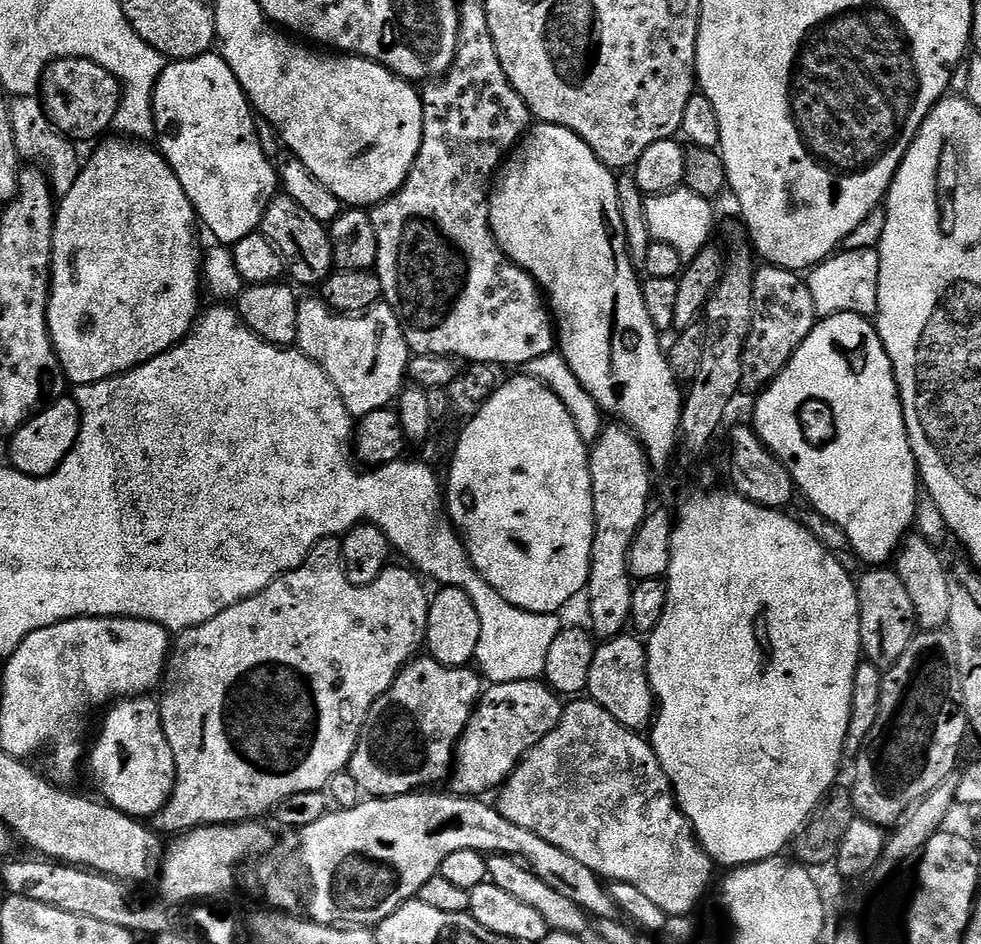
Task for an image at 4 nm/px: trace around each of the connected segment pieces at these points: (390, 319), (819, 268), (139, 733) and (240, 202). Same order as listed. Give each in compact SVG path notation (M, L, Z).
M323 299L300 300L298 310L298 338L295 347L304 353L320 367L334 382L346 410L354 418L370 414L374 410L382 410L389 407L399 397L406 387L406 377L410 372L410 349L400 320L394 314L394 310L386 303L379 303L360 313L359 316L342 316L332 311Z
M877 249L837 250L807 273L810 298L814 298L817 317L834 314L858 314L875 317L878 310L878 274L880 254Z
M142 695L115 701L107 709L96 745L90 748L92 776L100 787L99 795L112 808L137 818L151 818L163 810L178 775L178 756L164 733L160 705L148 699L152 698Z
M205 54L193 60L165 63L164 73L160 75L160 83L156 86L155 99L158 101L158 151L174 170L174 174L178 174L178 182L182 182L182 190L186 190L186 198L190 198L199 223L208 227L209 234L216 239L213 241L224 246L236 244L251 232L257 231L266 210L278 195L276 165L258 142L258 120L254 109L248 102L244 87L238 82L234 70L230 70L223 55Z

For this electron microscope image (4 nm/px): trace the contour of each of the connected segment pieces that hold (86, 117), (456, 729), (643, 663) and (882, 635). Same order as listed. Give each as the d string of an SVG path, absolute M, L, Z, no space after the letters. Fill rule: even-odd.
M65 56L53 59L43 76L44 112L63 136L73 142L81 142L95 136L103 137L103 132L112 128L122 99L122 85L114 72L107 72L82 56Z
M413 658L398 678L394 678L390 690L376 699L358 738L356 752L347 766L347 775L352 775L353 782L368 792L364 794L369 797L410 796L413 792L436 786L439 780L447 781L454 767L456 747L480 702L482 677L475 667L447 668L434 659L420 659Z
M625 634L597 643L594 663L590 665L587 695L610 718L614 718L631 732L640 734L651 729L658 711L652 683L648 681L648 649L643 639Z
M872 566L864 577L859 577L856 585L858 606L860 607L860 651L867 663L875 668L887 670L893 668L906 654L906 646L916 637L918 625L914 606L902 578L888 566Z

